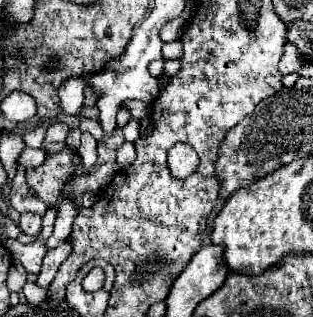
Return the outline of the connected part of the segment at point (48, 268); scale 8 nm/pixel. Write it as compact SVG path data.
M64 241L60 243L56 249L48 249L46 255L44 255L44 261L42 261L42 271L38 273L38 281L36 285L40 287L48 287L58 271L58 267L68 259L68 255L72 253L72 243L70 241Z

